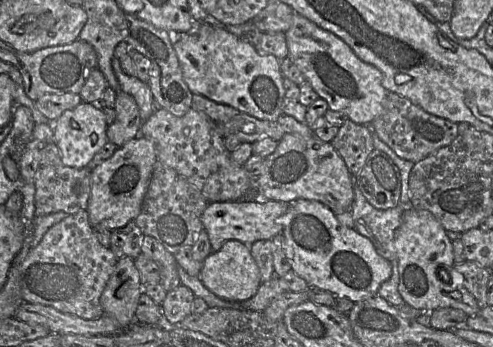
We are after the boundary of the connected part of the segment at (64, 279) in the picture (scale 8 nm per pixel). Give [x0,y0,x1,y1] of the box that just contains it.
[18,210,117,320]

